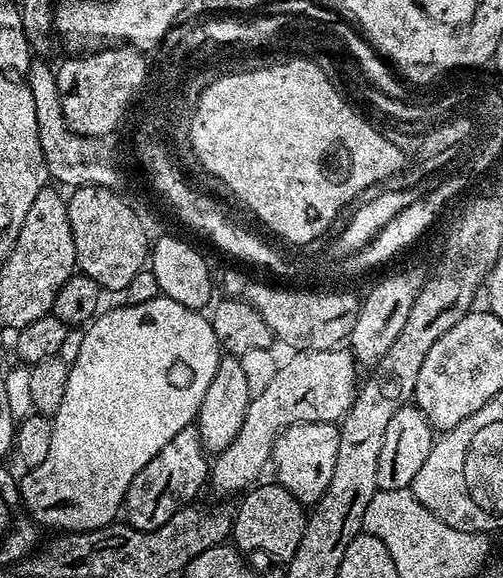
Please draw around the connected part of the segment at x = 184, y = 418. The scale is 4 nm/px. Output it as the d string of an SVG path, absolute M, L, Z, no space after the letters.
M159 296L151 299L147 303L131 305L121 303L118 309L109 309L98 312L97 316L84 326L85 334L83 343L80 345L79 355L76 356L73 365L69 367L69 378L67 379L67 392L63 395L63 404L59 411L52 417L51 427L51 447L47 450L47 459L43 463L32 466L28 470L29 474L20 478L21 503L25 507L25 512L33 518L38 526L46 525L49 529L59 529L55 531L78 531L102 528L118 520L122 512L125 496L131 487L131 479L183 431L183 427L194 424L197 420L197 413L201 410L203 395L207 395L207 387L211 387L211 379L215 379L217 365L223 356L223 350L217 343L217 336L213 330L213 322L204 312L183 307L183 303L175 303L175 299L167 296Z

